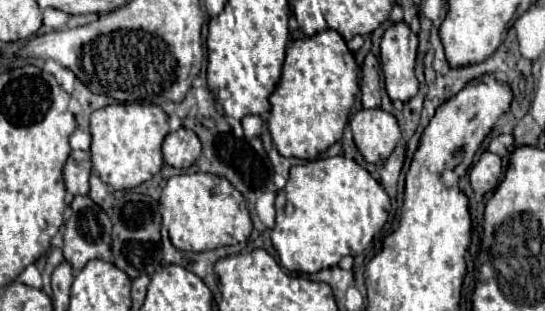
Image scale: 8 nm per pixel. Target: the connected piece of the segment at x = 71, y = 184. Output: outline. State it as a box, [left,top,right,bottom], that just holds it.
[64,150,92,196]

